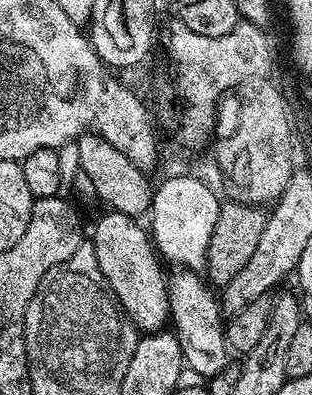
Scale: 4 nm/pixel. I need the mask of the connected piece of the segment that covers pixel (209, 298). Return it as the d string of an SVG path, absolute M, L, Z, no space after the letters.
M176 270L168 281L168 297L172 311L170 322L182 350L182 358L190 370L196 370L205 378L218 374L230 363L228 339L224 337L225 315L222 304L211 292L209 283L195 271Z

